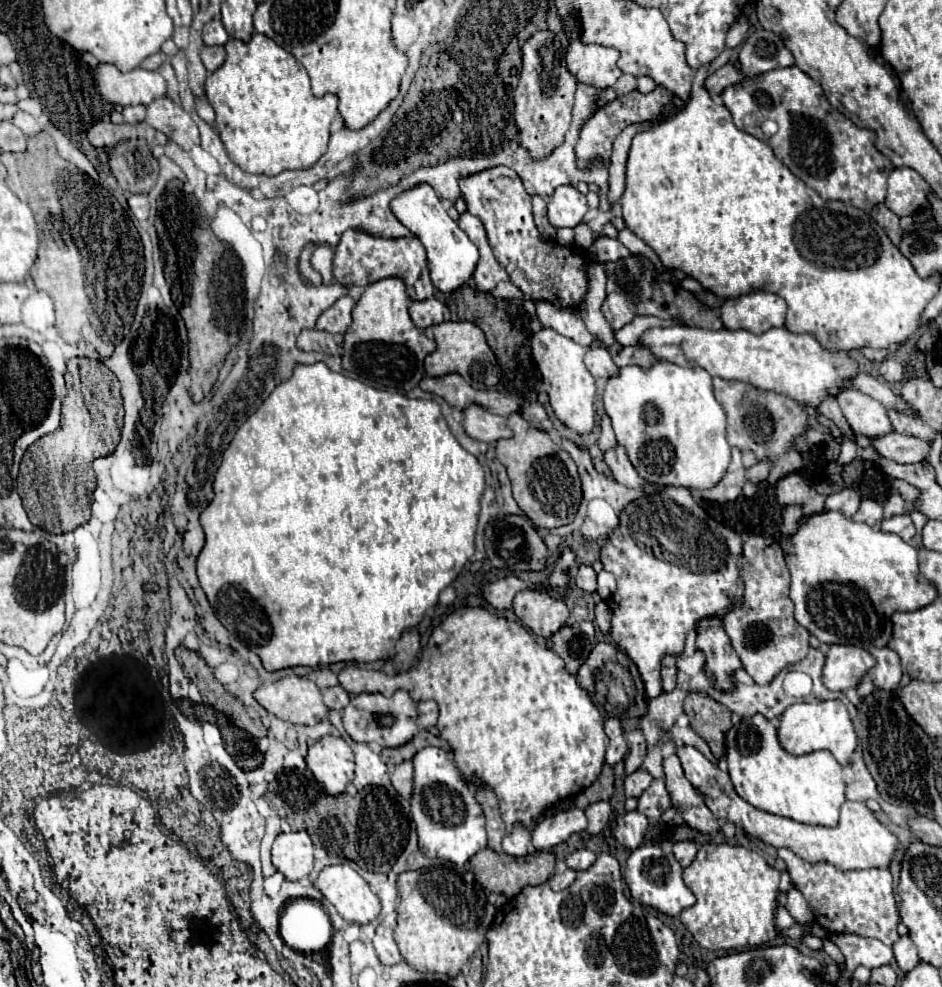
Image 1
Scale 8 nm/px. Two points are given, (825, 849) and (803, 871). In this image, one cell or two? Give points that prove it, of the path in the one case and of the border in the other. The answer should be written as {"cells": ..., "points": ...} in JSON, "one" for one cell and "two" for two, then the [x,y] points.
{"cells":"two","points":[[778,848],[790,849],[792,853],[801,857],[804,861],[808,861],[808,863],[829,863],[840,871],[875,868],[889,869]]}

